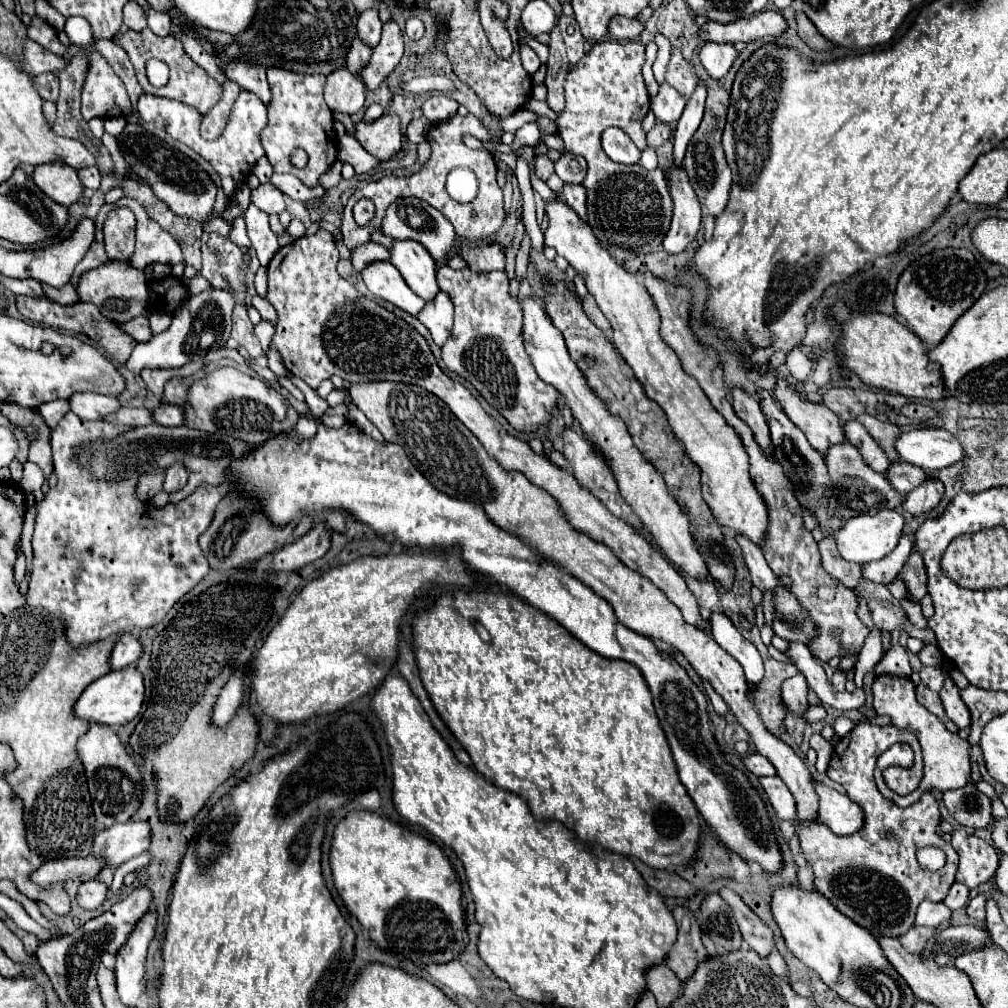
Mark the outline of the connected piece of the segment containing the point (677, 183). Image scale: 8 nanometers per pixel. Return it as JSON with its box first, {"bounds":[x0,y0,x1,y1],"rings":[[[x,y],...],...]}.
{"bounds":[664,161,700,253],"rings":[[[670,161],[668,169],[664,169],[668,191],[672,197],[674,213],[670,229],[664,237],[664,249],[668,253],[680,253],[684,251],[696,237],[700,227],[700,203],[696,199],[696,193],[688,181],[688,175],[684,167],[678,167]]]}

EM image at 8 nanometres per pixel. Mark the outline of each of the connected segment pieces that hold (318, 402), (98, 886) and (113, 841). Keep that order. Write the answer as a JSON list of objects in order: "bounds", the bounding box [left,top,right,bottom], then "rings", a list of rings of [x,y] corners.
[{"bounds":[292,377,328,415],"rings":[[[292,377],[292,381],[302,389],[304,397],[306,397],[306,403],[308,403],[308,407],[310,407],[310,411],[312,411],[314,415],[322,415],[322,413],[328,409],[328,401],[322,399],[322,397],[318,397],[316,391],[312,391],[306,383],[302,383],[298,377]]]},{"bounds":[76,879,108,909],"rings":[[[88,879],[86,883],[80,883],[76,899],[82,909],[96,909],[104,903],[106,893],[108,893],[108,887],[104,883],[100,883],[96,879]]]},{"bounds":[94,821,150,869],"rings":[[[144,821],[114,823],[100,831],[94,839],[94,855],[104,857],[108,867],[116,869],[128,859],[144,853],[150,847],[150,825]]]}]

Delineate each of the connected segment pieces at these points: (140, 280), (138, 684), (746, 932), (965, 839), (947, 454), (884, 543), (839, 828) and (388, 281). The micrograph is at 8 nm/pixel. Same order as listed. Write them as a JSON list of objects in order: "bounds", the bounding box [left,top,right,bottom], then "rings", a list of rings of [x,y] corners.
[{"bounds":[78,261,150,321],"rings":[[[108,261],[106,265],[98,269],[90,269],[80,277],[78,283],[78,297],[80,301],[94,303],[102,315],[106,315],[112,321],[130,321],[134,317],[146,317],[150,315],[148,309],[148,289],[146,279],[140,269],[130,267],[126,261]]]},{"bounds":[74,667,144,727],"rings":[[[126,667],[118,671],[110,671],[102,677],[98,677],[94,683],[86,687],[86,691],[80,695],[80,699],[74,705],[74,713],[80,719],[86,719],[90,723],[106,723],[110,727],[114,725],[124,725],[132,721],[142,707],[144,701],[144,679],[138,667]]]},{"bounds":[720,889,774,959],"rings":[[[722,889],[720,895],[726,899],[726,903],[732,907],[736,923],[742,931],[742,937],[746,939],[746,943],[750,945],[750,949],[754,949],[762,959],[766,959],[774,947],[774,937],[772,937],[772,929],[760,921],[760,917],[730,889]]]},{"bounds":[952,829,998,889],"rings":[[[958,829],[952,833],[952,847],[960,855],[956,873],[958,883],[964,883],[968,889],[974,889],[994,877],[998,869],[998,855],[992,845],[964,829]]]},{"bounds":[896,429,964,471],"rings":[[[916,429],[902,433],[896,443],[902,461],[916,463],[926,471],[940,471],[964,459],[964,447],[946,429]]]},{"bounds":[836,509,904,565],"rings":[[[894,509],[880,511],[874,517],[872,515],[858,515],[858,517],[846,521],[842,531],[836,535],[836,543],[838,543],[838,549],[840,549],[844,559],[866,565],[870,561],[882,559],[898,545],[898,539],[902,535],[902,527],[904,527],[904,517]]]},{"bounds":[816,783,864,835],"rings":[[[816,783],[816,791],[820,797],[818,823],[828,825],[836,835],[852,835],[862,829],[864,813],[858,803],[822,783]]]},{"bounds":[362,261,424,315],"rings":[[[388,261],[368,263],[362,269],[362,279],[374,297],[390,301],[410,315],[418,315],[418,311],[424,307],[424,299],[406,285],[402,275]]]}]

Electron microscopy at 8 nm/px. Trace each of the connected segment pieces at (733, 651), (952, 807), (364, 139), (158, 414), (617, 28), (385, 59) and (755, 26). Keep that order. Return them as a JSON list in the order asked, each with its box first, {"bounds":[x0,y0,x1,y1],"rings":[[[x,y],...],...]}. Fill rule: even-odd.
[{"bounds":[710,613,764,683],"rings":[[[712,613],[710,623],[712,637],[720,643],[720,647],[724,647],[728,655],[732,655],[742,665],[746,679],[752,683],[760,683],[764,677],[764,663],[758,649],[738,633],[738,629],[724,613]]]},{"bounds":[944,783,992,829],"rings":[[[974,783],[944,793],[944,803],[954,819],[970,829],[984,829],[992,821],[990,799],[976,789]]]},{"bounds":[354,115,402,161],"rings":[[[382,115],[376,121],[358,121],[354,137],[374,157],[386,161],[402,145],[402,123],[398,115]]]},{"bounds":[154,403,184,427],"rings":[[[162,403],[158,409],[154,409],[154,421],[164,427],[180,427],[184,425],[184,409],[180,405]]]},{"bounds":[610,17,644,39],"rings":[[[614,17],[610,23],[610,37],[612,39],[636,39],[644,31],[644,23],[638,19],[626,19],[626,17]]]},{"bounds":[358,21,402,89],"rings":[[[388,21],[382,29],[382,39],[374,47],[370,61],[362,67],[358,77],[364,81],[366,89],[378,89],[380,83],[396,69],[402,59],[402,31],[396,21]]]},{"bounds":[700,9,788,43],"rings":[[[766,9],[750,19],[734,21],[730,25],[710,21],[700,27],[700,41],[702,43],[706,43],[706,41],[750,43],[750,41],[756,41],[762,37],[780,37],[782,33],[786,33],[786,29],[788,29],[788,25],[786,25],[784,17],[774,9]]]}]

